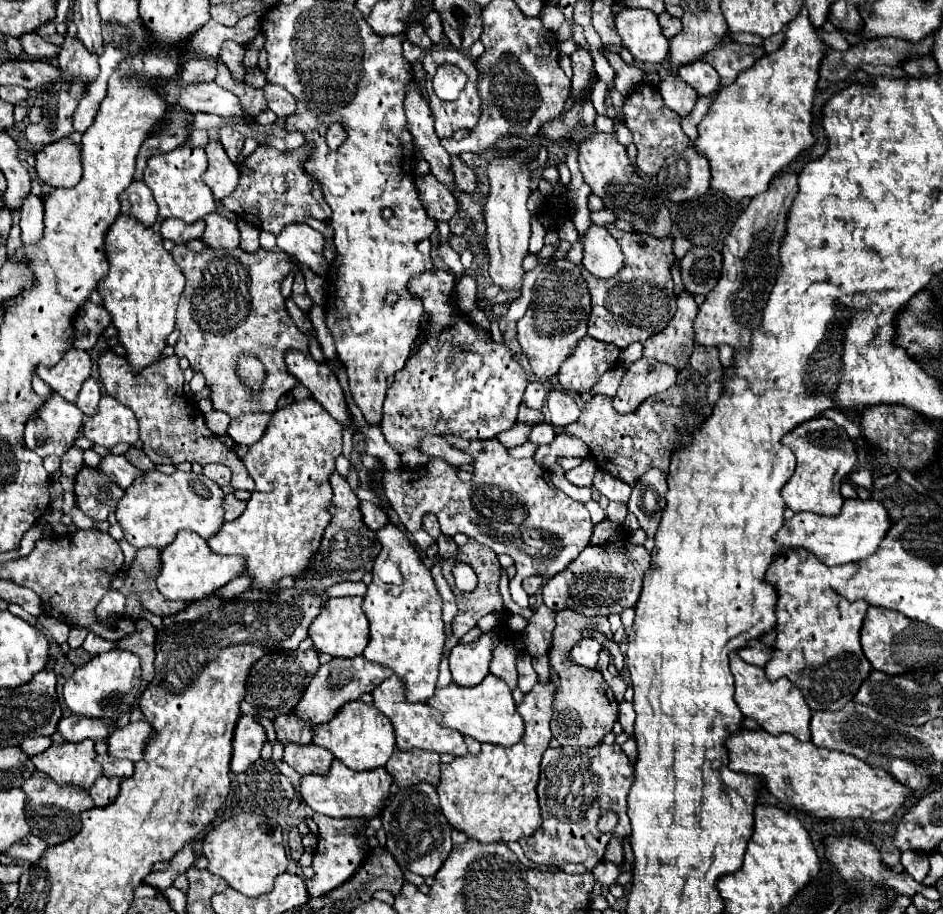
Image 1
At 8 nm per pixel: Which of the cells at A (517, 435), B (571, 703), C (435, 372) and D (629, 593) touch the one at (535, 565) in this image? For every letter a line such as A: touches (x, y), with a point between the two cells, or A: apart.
A: touches (502, 443)
B: apart
C: touches (469, 437)
D: touches (565, 566)

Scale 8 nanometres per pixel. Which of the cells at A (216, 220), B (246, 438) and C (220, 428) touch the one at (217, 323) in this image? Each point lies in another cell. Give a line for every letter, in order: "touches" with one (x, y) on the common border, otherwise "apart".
A: touches (222, 248)
B: touches (251, 412)
C: touches (225, 412)

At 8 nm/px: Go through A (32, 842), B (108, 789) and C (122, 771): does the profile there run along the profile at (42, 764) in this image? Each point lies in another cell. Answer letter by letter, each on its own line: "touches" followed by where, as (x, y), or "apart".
A: apart
B: touches (94, 781)
C: touches (100, 764)

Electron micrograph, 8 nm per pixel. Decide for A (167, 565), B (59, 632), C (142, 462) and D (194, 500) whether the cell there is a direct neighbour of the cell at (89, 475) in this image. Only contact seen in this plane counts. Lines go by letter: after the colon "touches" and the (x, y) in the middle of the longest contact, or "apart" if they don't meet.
A: apart
B: apart
C: apart
D: touches (120, 500)

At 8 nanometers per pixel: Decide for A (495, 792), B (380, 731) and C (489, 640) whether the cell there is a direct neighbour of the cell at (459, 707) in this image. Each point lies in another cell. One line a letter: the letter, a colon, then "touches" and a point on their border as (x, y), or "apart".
A: touches (515, 742)
B: apart
C: touches (470, 687)

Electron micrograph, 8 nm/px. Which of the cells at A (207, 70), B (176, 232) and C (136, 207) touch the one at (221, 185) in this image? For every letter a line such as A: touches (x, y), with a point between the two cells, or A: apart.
A: apart
B: apart
C: apart

